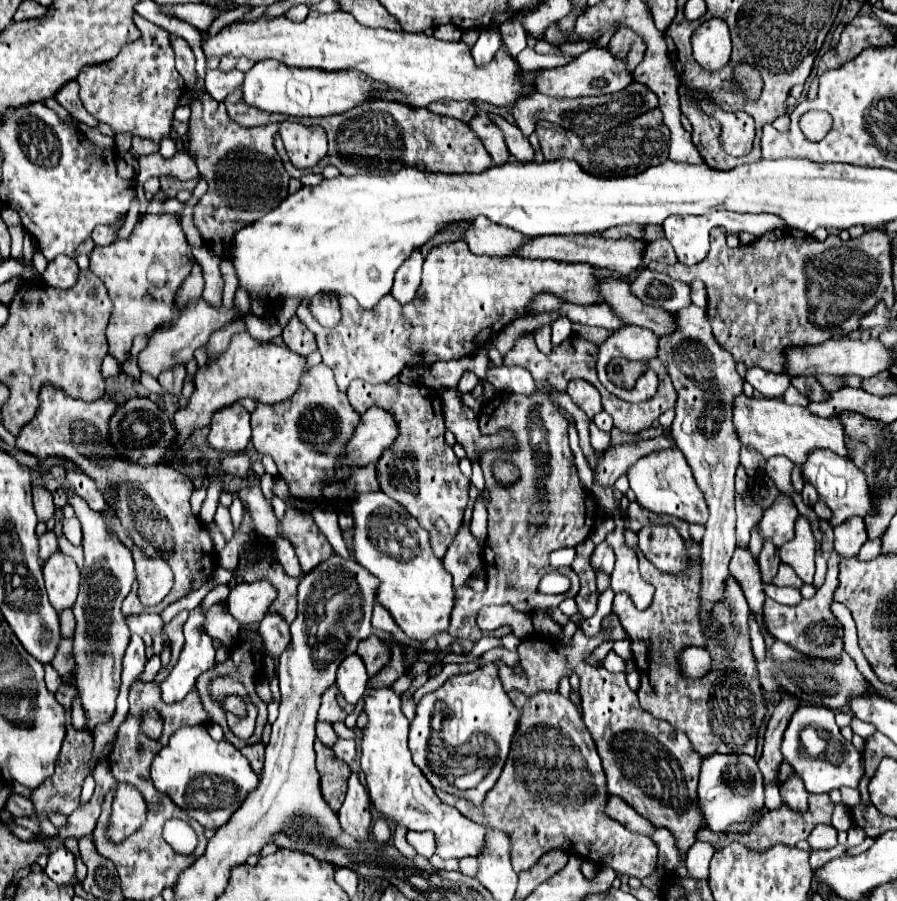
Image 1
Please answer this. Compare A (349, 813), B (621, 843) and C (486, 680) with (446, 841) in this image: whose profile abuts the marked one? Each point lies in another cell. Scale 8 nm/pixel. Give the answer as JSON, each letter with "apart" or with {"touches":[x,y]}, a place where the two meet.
{"A":{"touches":[370,802]},"B":{"touches":[457,809]},"C":{"touches":[415,762]}}

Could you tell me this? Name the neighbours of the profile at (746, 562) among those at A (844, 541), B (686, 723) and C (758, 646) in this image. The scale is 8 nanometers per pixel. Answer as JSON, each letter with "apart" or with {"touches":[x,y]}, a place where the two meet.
{"A":"apart","B":{"touches":[743,592]},"C":{"touches":[759,630]}}

